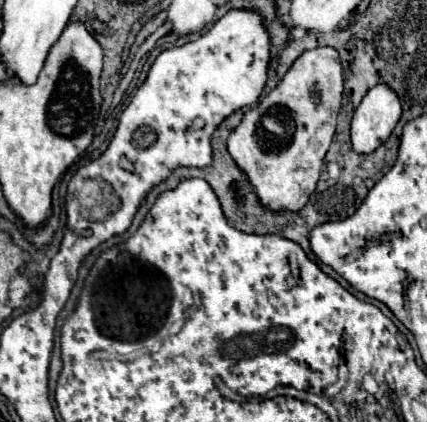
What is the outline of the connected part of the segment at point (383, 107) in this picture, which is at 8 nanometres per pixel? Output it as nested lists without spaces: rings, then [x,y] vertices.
[[[386,83],[374,85],[352,119],[352,147],[356,153],[372,153],[388,141],[398,119],[402,115],[402,103],[394,89]]]

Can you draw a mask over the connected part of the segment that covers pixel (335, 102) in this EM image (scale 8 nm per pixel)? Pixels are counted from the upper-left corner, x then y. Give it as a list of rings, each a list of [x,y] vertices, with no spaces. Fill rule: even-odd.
[[[320,47],[304,51],[280,83],[250,111],[228,137],[228,153],[246,173],[262,207],[298,213],[314,193],[324,155],[332,143],[342,103],[342,67],[338,51]]]

